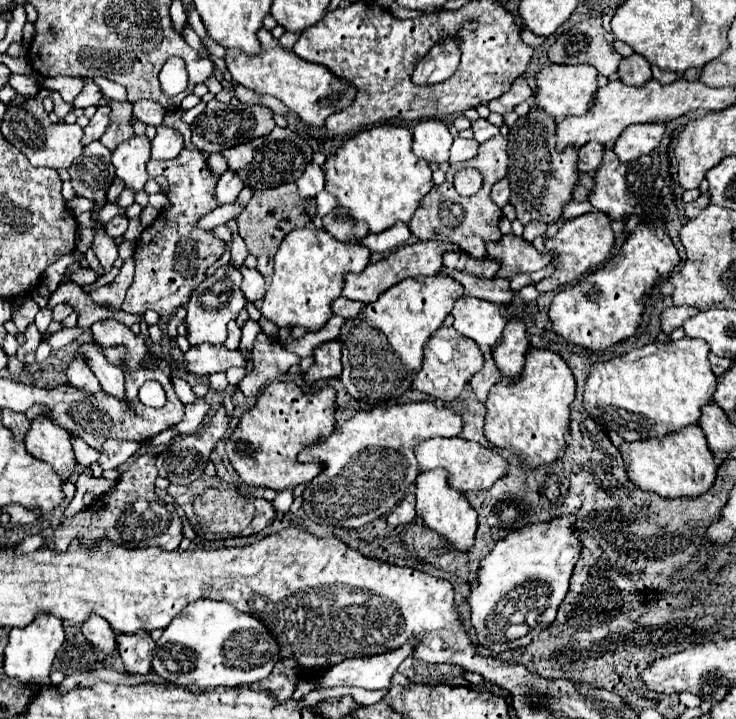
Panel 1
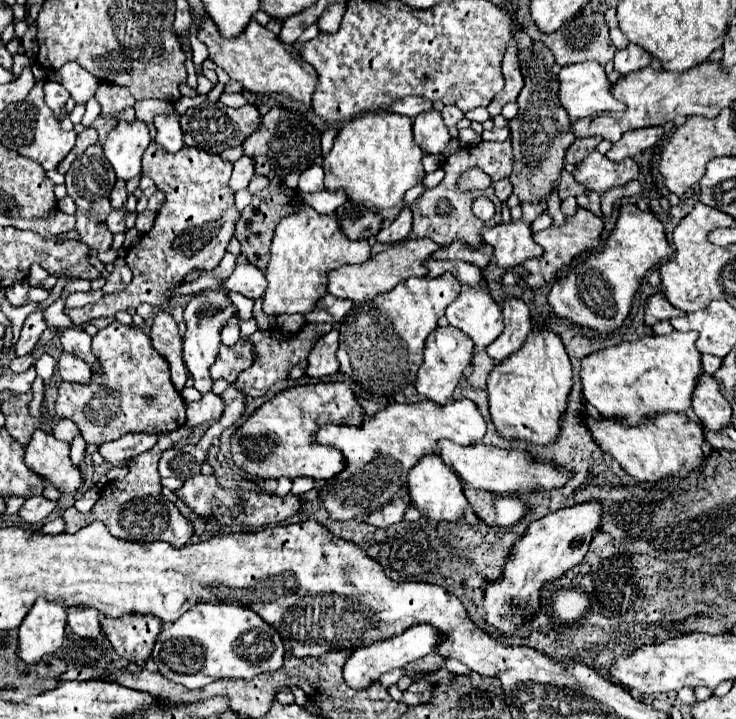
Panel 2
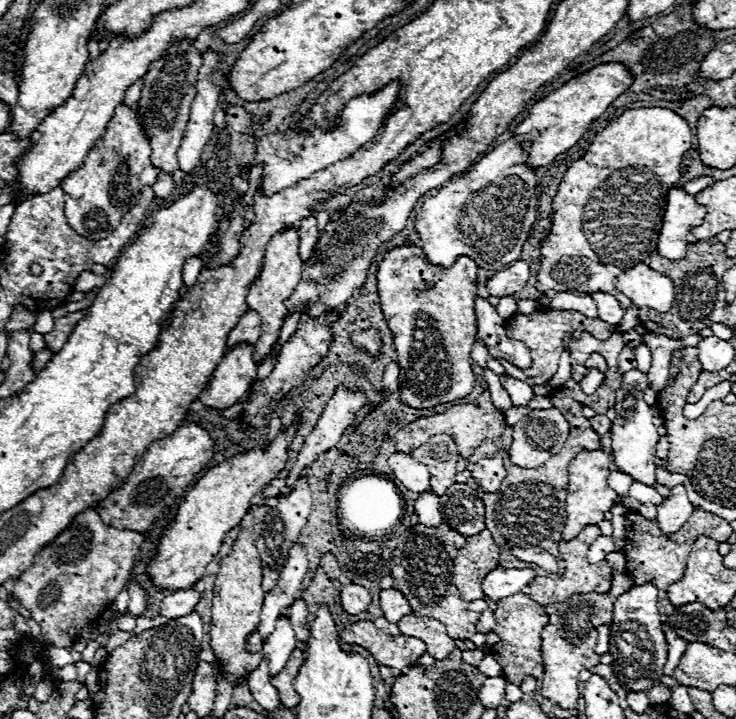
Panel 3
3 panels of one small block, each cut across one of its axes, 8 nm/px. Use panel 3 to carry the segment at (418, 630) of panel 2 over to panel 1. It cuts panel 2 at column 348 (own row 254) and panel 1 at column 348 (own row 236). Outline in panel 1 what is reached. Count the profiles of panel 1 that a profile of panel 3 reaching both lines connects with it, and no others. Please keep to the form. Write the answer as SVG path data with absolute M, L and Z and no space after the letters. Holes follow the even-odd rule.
M414 640L404 642L404 646L390 650L378 656L362 656L362 658L348 658L332 668L328 668L322 680L316 680L318 688L330 686L360 686L366 690L380 690L388 688L392 674L396 668L412 654Z

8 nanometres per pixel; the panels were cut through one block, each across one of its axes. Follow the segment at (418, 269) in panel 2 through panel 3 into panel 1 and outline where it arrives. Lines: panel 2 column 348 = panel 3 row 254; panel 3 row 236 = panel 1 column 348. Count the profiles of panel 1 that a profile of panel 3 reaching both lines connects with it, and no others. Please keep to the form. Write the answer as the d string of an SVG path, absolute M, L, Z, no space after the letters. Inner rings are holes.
M436 240L400 246L396 252L388 254L380 262L368 264L362 272L358 272L358 274L354 274L354 272L344 274L342 296L350 298L350 300L364 302L364 304L376 302L378 296L384 290L388 290L390 286L394 286L396 282L402 282L402 280L414 278L414 276L434 276L434 274L438 274L440 268L442 268L442 254L444 254L444 246L442 246L442 242L436 242Z

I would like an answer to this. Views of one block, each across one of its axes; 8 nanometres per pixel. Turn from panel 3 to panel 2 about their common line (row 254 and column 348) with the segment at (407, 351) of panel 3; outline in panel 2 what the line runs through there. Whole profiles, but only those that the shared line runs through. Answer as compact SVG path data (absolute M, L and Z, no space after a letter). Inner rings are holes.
M320 382L320 384L308 384L308 386L296 386L290 390L280 392L276 398L268 400L262 404L232 436L232 460L236 462L238 468L246 470L248 474L256 478L298 478L298 476L308 476L308 478L322 478L330 480L332 476L340 474L344 470L344 456L340 454L338 448L332 446L322 446L316 444L316 432L324 424L346 424L346 426L360 426L364 420L364 410L358 404L358 398L354 390L350 388L348 382Z

